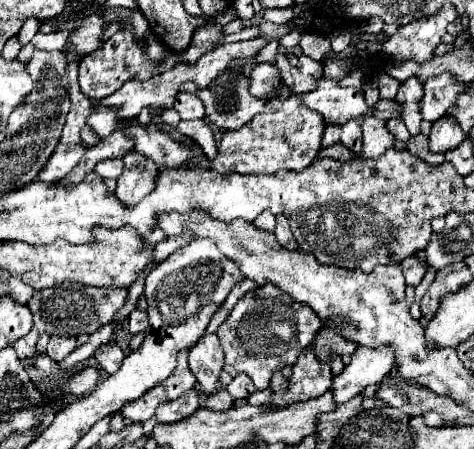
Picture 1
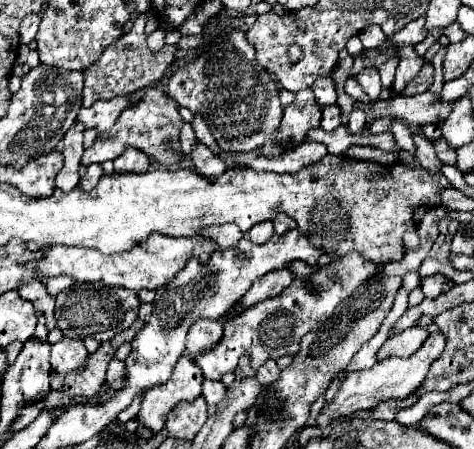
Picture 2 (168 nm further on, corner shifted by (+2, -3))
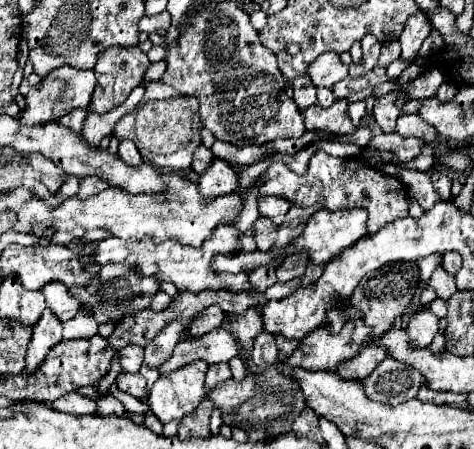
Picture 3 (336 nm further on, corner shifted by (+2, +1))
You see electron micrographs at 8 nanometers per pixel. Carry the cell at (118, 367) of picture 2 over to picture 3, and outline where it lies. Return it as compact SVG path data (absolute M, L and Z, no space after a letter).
M120 373L116 377L116 385L120 391L130 393L138 401L146 401L146 379L140 373Z

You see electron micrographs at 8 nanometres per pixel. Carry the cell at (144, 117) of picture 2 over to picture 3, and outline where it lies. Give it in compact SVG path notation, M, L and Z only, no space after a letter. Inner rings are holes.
M154 81L146 85L146 97L140 101L140 105L118 121L114 133L120 141L134 141L146 161L160 167L170 167L168 171L186 171L192 165L194 151L202 145L200 129L202 119L198 113L198 99L182 95L162 81ZM136 119L140 123L140 135L136 131Z

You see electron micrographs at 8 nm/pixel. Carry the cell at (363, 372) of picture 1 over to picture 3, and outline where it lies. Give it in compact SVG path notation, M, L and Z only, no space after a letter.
M422 309L412 315L408 323L408 335L416 349L428 347L438 333L438 317L430 309Z

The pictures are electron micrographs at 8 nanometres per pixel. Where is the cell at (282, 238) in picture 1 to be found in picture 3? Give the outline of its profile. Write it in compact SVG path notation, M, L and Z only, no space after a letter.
M262 197L260 199L260 215L272 219L276 225L282 225L284 215L288 213L290 203L282 197Z

